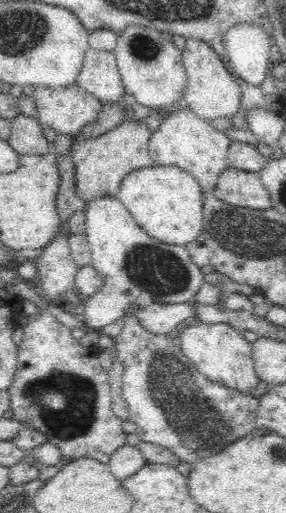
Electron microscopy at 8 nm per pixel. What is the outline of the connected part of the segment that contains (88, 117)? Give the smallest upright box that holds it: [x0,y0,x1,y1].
[31,83,102,136]

